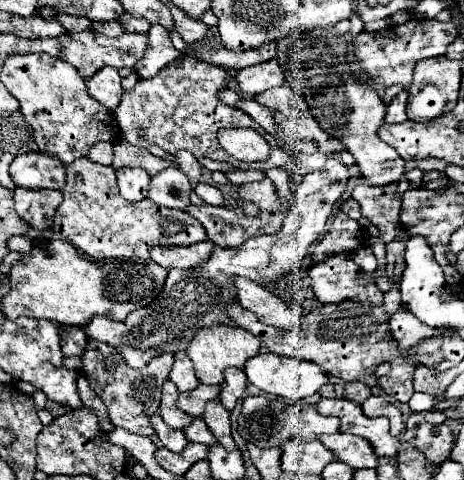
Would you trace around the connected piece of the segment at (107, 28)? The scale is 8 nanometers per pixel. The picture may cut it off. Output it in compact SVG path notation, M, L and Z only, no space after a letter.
M109 21L109 23L93 23L93 31L97 33L103 33L107 37L119 37L123 35L123 27L117 23L117 21Z

